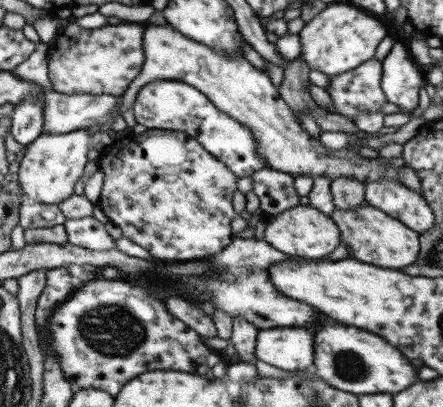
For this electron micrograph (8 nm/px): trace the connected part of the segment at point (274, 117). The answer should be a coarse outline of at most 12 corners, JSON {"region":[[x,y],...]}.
{"region":[[171,25],[147,26],[139,90],[175,79],[247,125],[270,170],[364,184],[398,168],[311,137],[269,75]]}

